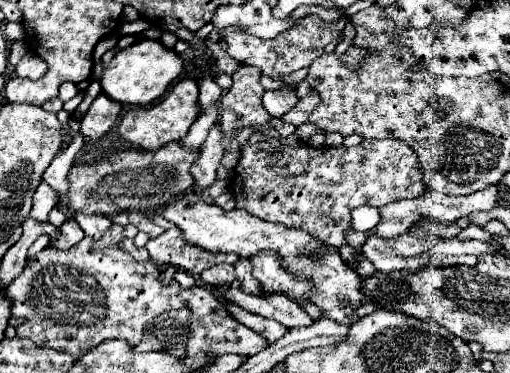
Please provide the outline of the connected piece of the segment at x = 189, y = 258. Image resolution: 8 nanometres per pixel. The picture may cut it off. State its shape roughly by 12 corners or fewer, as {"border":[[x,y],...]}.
{"border":[[178,228],[146,242],[158,268],[174,266],[192,276],[236,254],[214,254],[184,242]]}

